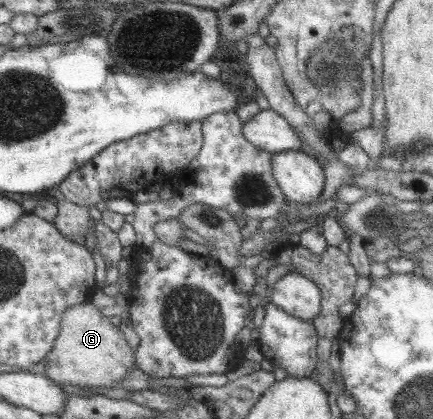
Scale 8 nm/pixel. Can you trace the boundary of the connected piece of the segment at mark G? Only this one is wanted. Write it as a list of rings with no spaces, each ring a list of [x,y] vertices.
[[[88,298],[64,313],[61,335],[47,355],[43,373],[49,379],[67,387],[76,385],[81,388],[117,388],[118,383],[137,368],[136,355],[137,349],[131,348],[119,327],[113,325],[110,317],[103,315]]]

